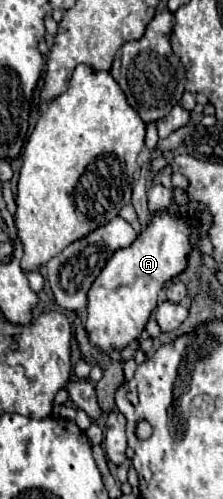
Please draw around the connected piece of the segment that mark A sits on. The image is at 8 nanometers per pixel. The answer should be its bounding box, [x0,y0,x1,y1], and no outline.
[85,214,191,350]

